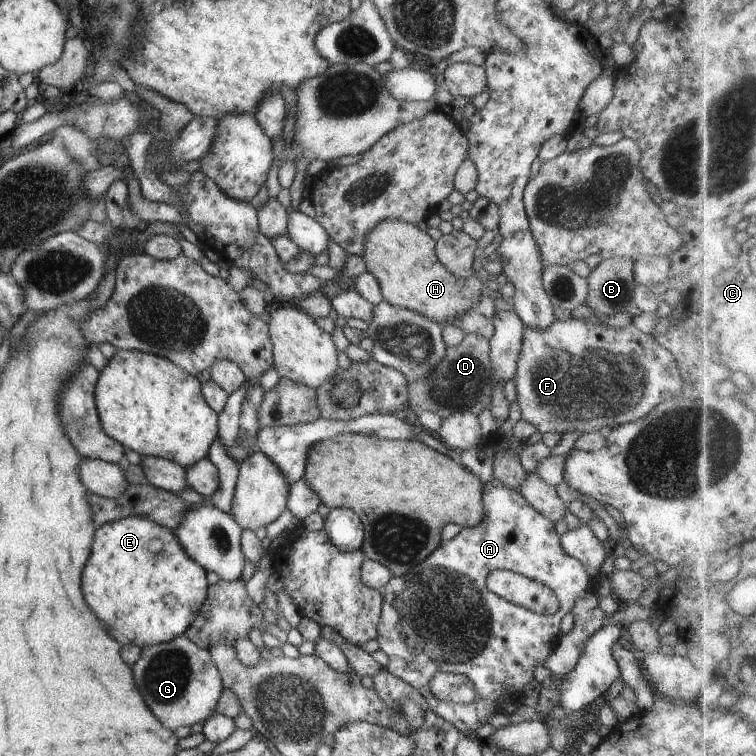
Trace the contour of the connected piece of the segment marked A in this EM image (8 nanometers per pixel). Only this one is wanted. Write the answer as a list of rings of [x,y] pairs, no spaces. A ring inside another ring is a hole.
[[[492,477],[492,480],[488,480],[484,486],[484,496],[482,496],[482,506],[484,506],[484,520],[480,522],[480,524],[476,524],[474,526],[468,526],[468,528],[462,528],[452,540],[448,540],[448,542],[441,542],[440,546],[429,554],[420,564],[417,564],[408,574],[404,576],[394,578],[392,577],[388,584],[386,584],[382,593],[382,606],[381,606],[381,615],[378,623],[378,634],[376,634],[376,640],[378,640],[378,644],[382,652],[386,654],[389,658],[388,666],[386,670],[395,676],[396,678],[400,678],[400,680],[404,680],[408,684],[412,685],[412,688],[415,688],[422,696],[425,696],[427,700],[427,707],[431,708],[440,718],[448,721],[448,724],[453,724],[456,726],[456,730],[460,730],[462,734],[466,736],[475,737],[476,730],[482,726],[482,724],[488,724],[488,719],[492,714],[496,714],[498,712],[504,713],[502,710],[502,706],[500,706],[500,702],[502,700],[510,700],[510,702],[514,702],[516,706],[522,705],[522,696],[524,693],[524,687],[534,681],[534,670],[538,665],[544,666],[544,660],[548,658],[553,652],[554,649],[558,646],[559,641],[561,640],[561,632],[560,632],[560,621],[568,612],[571,612],[574,604],[576,604],[576,600],[582,596],[582,594],[586,594],[588,590],[594,591],[594,584],[596,583],[596,579],[592,578],[590,574],[588,574],[588,570],[582,562],[578,562],[574,557],[566,554],[566,550],[562,548],[561,538],[558,533],[556,533],[555,524],[548,518],[547,516],[542,516],[539,512],[536,512],[535,508],[532,508],[531,504],[528,504],[528,501],[521,495],[516,492],[516,490],[510,490],[510,488],[506,488],[500,480],[496,480],[496,478]],[[504,569],[507,571],[512,571],[518,574],[522,574],[522,576],[526,576],[526,578],[530,578],[532,580],[540,581],[544,585],[551,587],[559,600],[559,609],[556,611],[556,614],[552,616],[544,616],[541,614],[536,614],[536,612],[530,612],[527,608],[522,608],[521,606],[516,606],[512,604],[512,602],[508,602],[503,598],[500,598],[497,594],[490,592],[487,588],[486,579],[490,576],[490,572],[494,572],[494,570]],[[438,672],[446,672],[446,673],[456,673],[461,675],[466,675],[474,684],[474,688],[476,689],[476,694],[480,697],[480,703],[476,708],[473,704],[448,704],[448,702],[440,702],[432,692],[430,692],[430,680],[438,674]]]

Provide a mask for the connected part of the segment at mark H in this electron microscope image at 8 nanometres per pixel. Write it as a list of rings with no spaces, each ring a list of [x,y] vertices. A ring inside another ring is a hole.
[[[398,219],[384,220],[368,232],[362,260],[366,262],[366,272],[378,280],[384,301],[420,312],[440,325],[459,325],[460,318],[480,302],[484,285],[477,274],[466,280],[454,276],[436,258],[435,246],[436,241],[418,225]]]

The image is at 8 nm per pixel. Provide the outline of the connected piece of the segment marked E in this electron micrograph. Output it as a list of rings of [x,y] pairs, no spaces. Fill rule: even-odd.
[[[129,516],[98,527],[92,554],[82,574],[82,590],[88,606],[92,612],[96,612],[96,616],[100,616],[110,636],[114,636],[120,644],[152,646],[167,643],[185,634],[206,600],[210,585],[207,572],[186,556],[172,529],[164,528],[164,525],[156,524],[143,516]],[[154,540],[162,540],[162,550],[156,554],[150,550],[150,544]]]

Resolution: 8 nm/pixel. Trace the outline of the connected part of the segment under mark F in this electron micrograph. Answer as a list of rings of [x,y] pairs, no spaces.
[[[568,317],[564,321],[554,320],[550,326],[546,329],[530,328],[530,326],[524,326],[524,338],[522,338],[522,344],[520,346],[520,354],[518,354],[518,362],[516,362],[515,372],[515,385],[517,391],[517,401],[521,406],[521,418],[524,418],[526,422],[530,422],[536,430],[546,434],[547,432],[554,433],[558,438],[571,439],[581,434],[591,433],[607,428],[611,431],[613,428],[618,428],[623,424],[629,422],[636,422],[644,416],[648,416],[657,404],[664,402],[664,400],[670,400],[681,396],[682,387],[684,387],[685,380],[682,373],[676,364],[676,359],[671,352],[668,352],[663,346],[660,346],[652,335],[640,332],[634,323],[629,326],[622,327],[621,330],[611,325],[604,326],[604,324],[596,324],[596,322],[587,322],[586,320],[578,320],[573,317]]]

